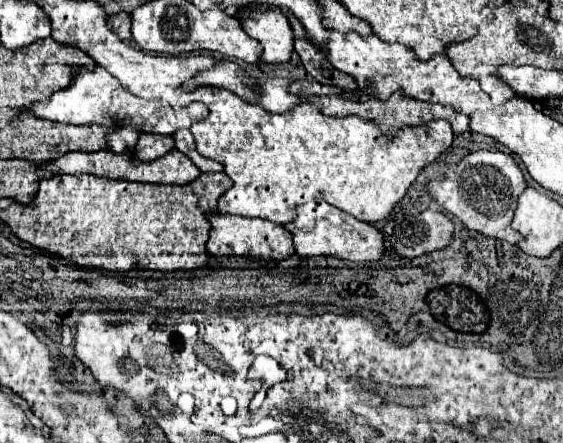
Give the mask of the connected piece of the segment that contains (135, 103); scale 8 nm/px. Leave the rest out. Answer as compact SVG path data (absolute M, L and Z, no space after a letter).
M96 65L94 71L80 69L76 73L74 83L68 89L60 89L52 95L52 99L34 103L32 113L40 119L50 119L58 123L68 123L68 125L88 125L88 123L98 123L106 127L130 127L136 129L138 133L158 133L158 135L174 135L182 127L190 127L196 121L204 121L208 117L208 109L202 103L192 103L180 111L174 111L168 103L160 101L146 101L140 97L134 97L132 93L124 91L120 81L112 77L104 67Z

